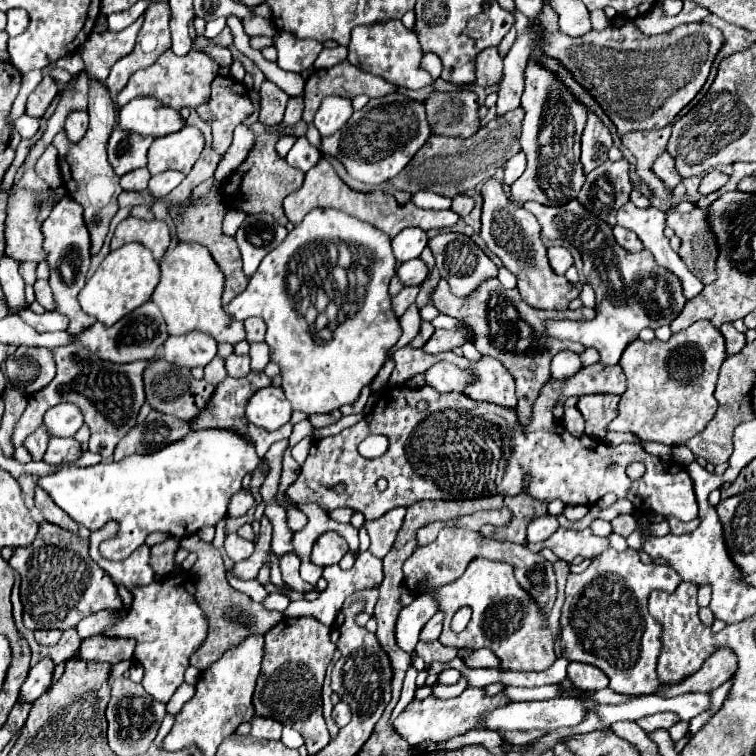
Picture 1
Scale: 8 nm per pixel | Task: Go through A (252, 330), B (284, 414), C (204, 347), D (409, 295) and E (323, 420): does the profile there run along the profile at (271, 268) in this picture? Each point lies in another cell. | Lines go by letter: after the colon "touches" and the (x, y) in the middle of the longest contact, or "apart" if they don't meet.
A: touches (264, 323)
B: touches (287, 398)
C: apart
D: touches (392, 308)
E: touches (323, 412)

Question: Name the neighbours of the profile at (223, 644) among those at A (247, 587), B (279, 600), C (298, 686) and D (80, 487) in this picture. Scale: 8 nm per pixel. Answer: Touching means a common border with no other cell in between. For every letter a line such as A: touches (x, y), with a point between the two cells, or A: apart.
A: touches (240, 590)
B: touches (270, 609)
C: touches (273, 626)
D: touches (189, 534)

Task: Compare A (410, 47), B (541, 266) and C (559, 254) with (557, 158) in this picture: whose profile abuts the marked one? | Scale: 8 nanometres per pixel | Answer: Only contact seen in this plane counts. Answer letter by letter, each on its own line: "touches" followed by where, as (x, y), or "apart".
A: apart
B: touches (515, 201)
C: apart

